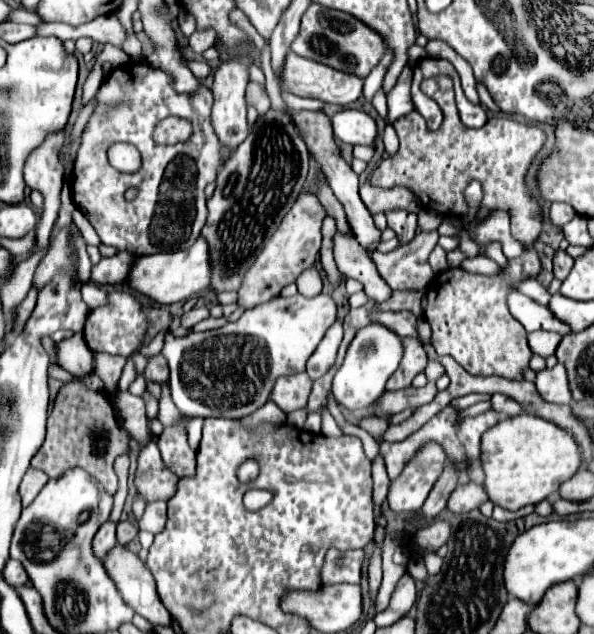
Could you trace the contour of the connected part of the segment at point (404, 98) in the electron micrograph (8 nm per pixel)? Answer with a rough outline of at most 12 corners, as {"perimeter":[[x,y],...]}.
{"perimeter":[[403,68],[387,94],[389,122],[413,110],[409,96],[411,70]]}

